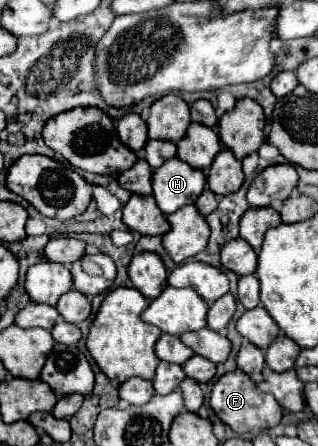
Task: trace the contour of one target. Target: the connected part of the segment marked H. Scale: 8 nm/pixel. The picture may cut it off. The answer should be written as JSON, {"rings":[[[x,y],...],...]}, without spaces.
{"rings":[[[168,159],[152,175],[154,199],[164,215],[174,213],[176,209],[196,203],[206,185],[206,173],[194,169],[182,159]]]}

